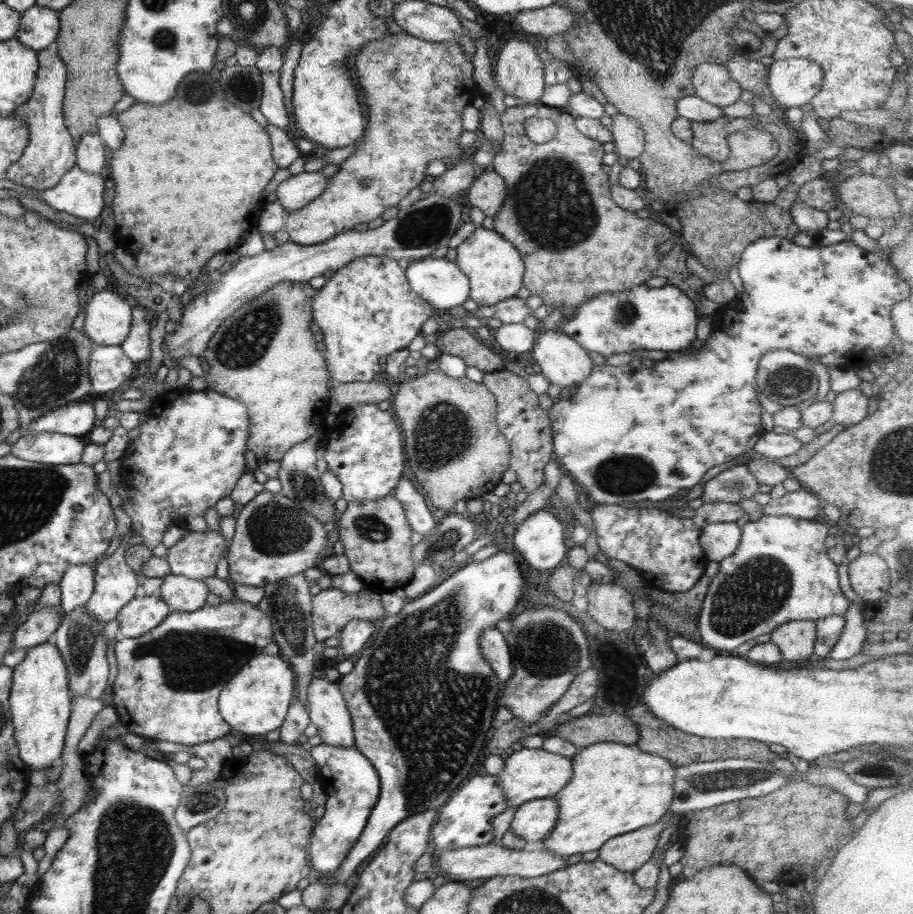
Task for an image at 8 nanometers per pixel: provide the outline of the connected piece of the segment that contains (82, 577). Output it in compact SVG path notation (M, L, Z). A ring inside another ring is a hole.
M95 565L69 566L60 579L61 610L65 613L86 605L95 587Z

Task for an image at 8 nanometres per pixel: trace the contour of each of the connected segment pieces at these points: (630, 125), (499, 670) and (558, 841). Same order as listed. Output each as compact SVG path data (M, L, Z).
M622 114L611 117L614 152L622 161L639 158L644 150L645 138L638 120Z
M496 627L485 630L481 636L481 651L502 685L512 678L514 667L504 633Z
M599 742L585 746L571 759L573 777L555 796L559 806L558 821L550 837L543 842L544 849L551 853L575 860L585 852L600 849L614 836L653 826L670 813L677 767L672 766L663 756L641 751L636 745Z

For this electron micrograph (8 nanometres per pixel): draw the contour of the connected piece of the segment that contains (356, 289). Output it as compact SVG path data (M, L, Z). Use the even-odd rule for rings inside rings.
M366 255L341 266L333 272L326 284L317 290L313 306L313 320L324 336L326 370L330 385L348 382L371 382L382 376L380 358L398 350L408 349L420 335L422 325L433 314L433 306L424 301L409 285L405 270L393 258Z

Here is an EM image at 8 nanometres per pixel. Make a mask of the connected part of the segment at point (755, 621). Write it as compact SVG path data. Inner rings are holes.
M765 514L757 521L744 524L737 549L719 560L719 571L712 577L706 591L697 619L703 643L718 653L732 652L740 644L760 634L770 634L778 625L790 621L817 621L846 615L851 602L838 585L838 565L830 560L825 545L827 536L832 533L835 531L826 524L793 516Z

